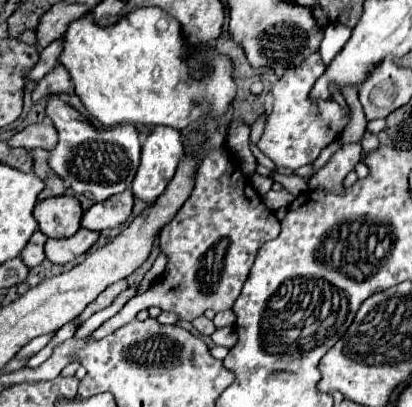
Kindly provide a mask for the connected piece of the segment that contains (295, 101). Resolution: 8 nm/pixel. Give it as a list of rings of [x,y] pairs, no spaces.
[[[320,54],[308,56],[300,66],[286,70],[286,74],[274,84],[272,94],[272,110],[268,114],[268,124],[262,134],[262,140],[258,142],[258,148],[276,164],[290,170],[298,170],[300,166],[314,162],[322,148],[326,148],[332,140],[338,138],[338,134],[344,130],[348,122],[348,110],[342,110],[338,102],[320,102],[312,104],[308,100],[308,92],[320,72],[326,70],[326,64],[322,62]]]

